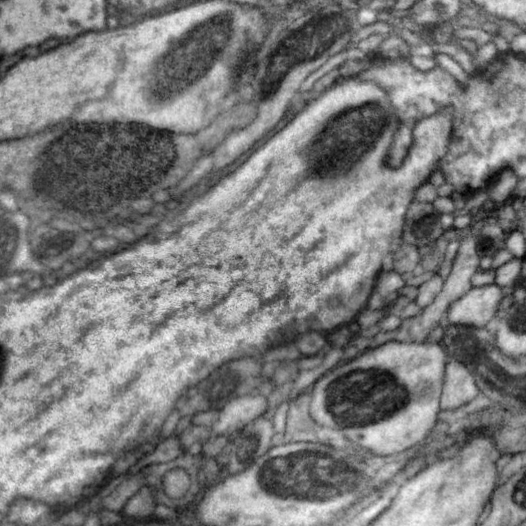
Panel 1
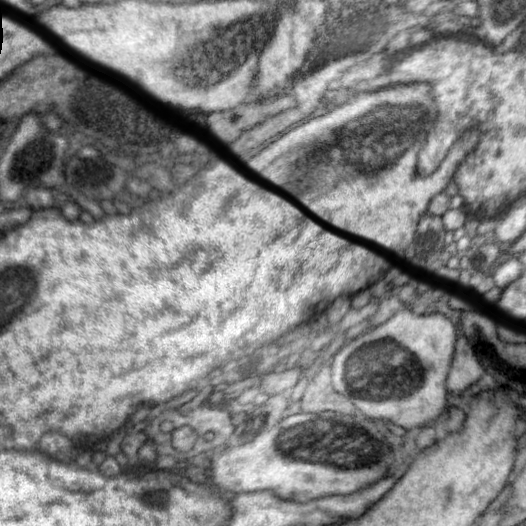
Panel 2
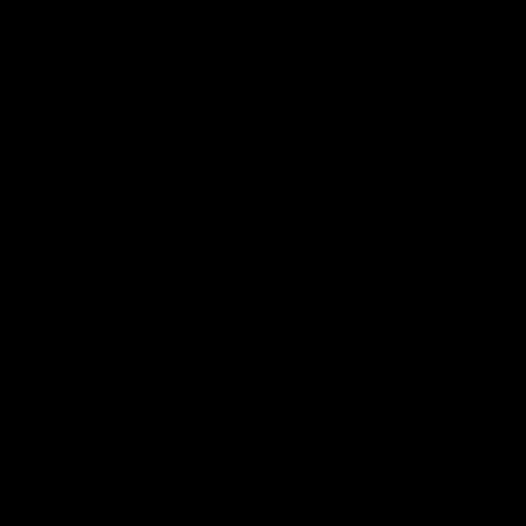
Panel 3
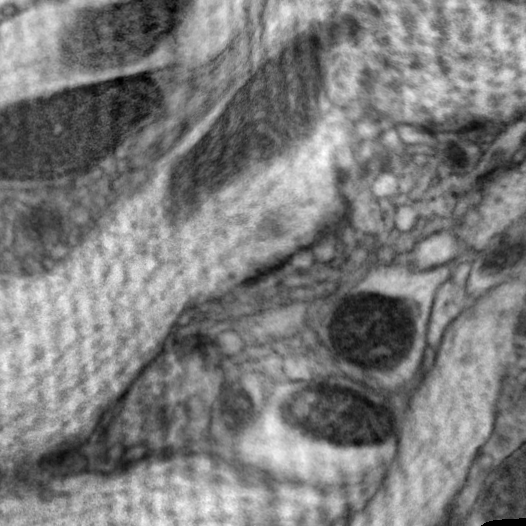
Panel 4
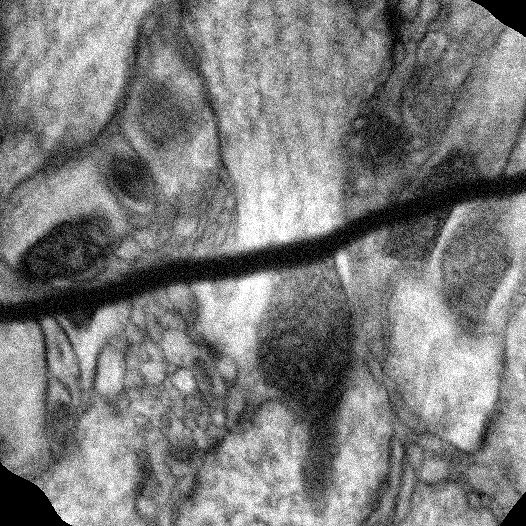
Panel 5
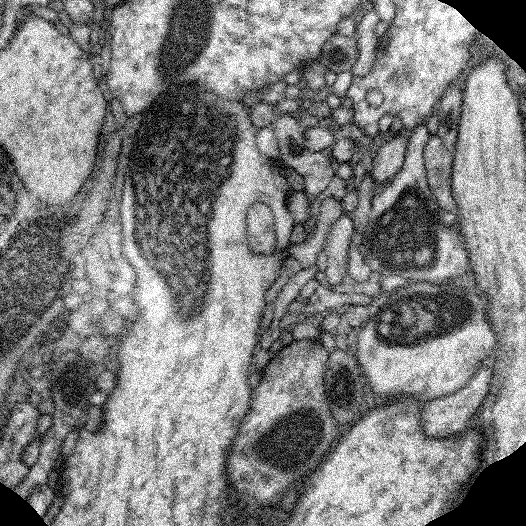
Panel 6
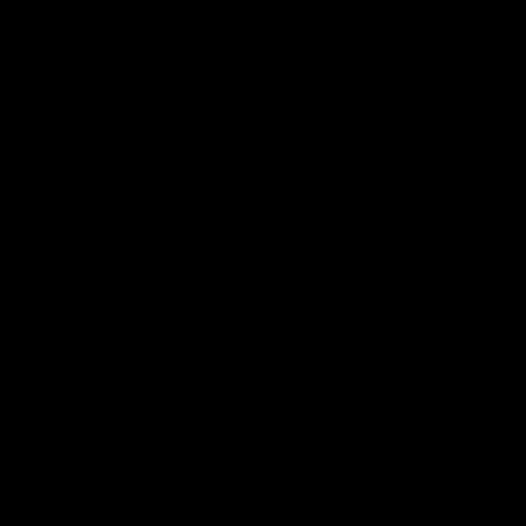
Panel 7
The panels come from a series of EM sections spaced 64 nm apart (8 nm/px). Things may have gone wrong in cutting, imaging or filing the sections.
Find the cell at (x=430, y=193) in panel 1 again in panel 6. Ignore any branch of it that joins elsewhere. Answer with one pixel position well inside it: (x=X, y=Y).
(x=262, y=114)

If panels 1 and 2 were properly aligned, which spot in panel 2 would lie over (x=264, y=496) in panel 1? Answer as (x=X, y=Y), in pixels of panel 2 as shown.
(x=267, y=460)

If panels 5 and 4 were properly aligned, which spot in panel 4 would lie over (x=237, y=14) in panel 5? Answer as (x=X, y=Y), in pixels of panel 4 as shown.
(x=49, y=412)

